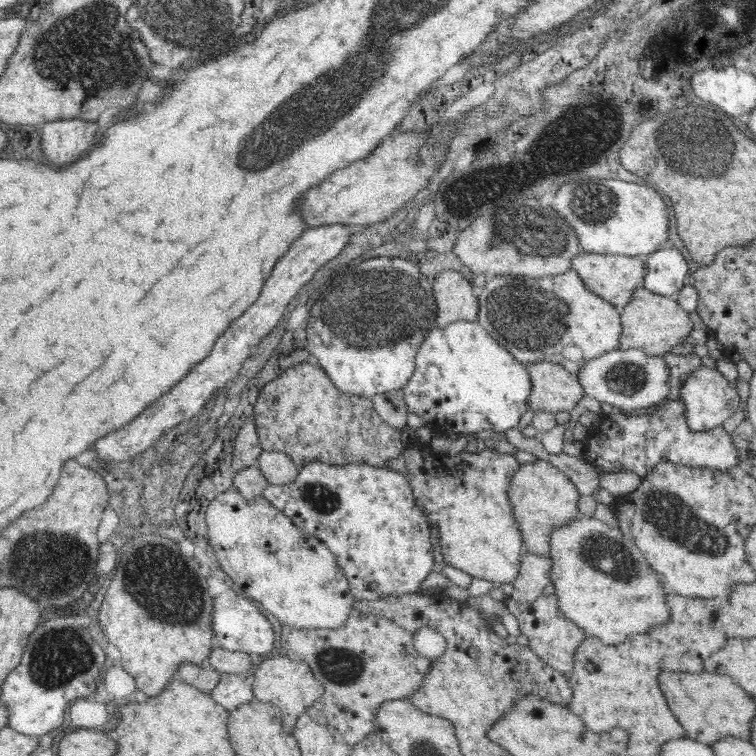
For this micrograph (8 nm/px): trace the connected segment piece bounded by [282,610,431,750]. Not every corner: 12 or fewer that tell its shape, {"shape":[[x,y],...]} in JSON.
{"shape":[[352,610],[284,628],[282,653],[325,688],[313,707],[344,749],[408,699],[431,660],[413,633]]}

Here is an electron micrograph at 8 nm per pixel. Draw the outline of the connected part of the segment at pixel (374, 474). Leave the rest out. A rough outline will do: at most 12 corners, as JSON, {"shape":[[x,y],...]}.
{"shape":[[315,461],[262,497],[334,553],[356,601],[434,570],[407,476]]}

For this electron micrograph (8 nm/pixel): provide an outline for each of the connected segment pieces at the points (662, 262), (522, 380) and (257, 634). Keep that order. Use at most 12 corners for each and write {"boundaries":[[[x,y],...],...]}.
{"boundaries":[[[665,245],[645,258],[644,286],[675,298],[688,262]],[[477,322],[426,334],[402,388],[436,430],[517,427],[527,366]],[[238,591],[212,608],[214,646],[246,654],[274,648],[274,630]]]}

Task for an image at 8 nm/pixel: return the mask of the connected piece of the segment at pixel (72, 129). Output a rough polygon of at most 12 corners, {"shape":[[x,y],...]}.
{"shape":[[62,120],[41,125],[41,148],[52,164],[90,150],[96,124]]}

